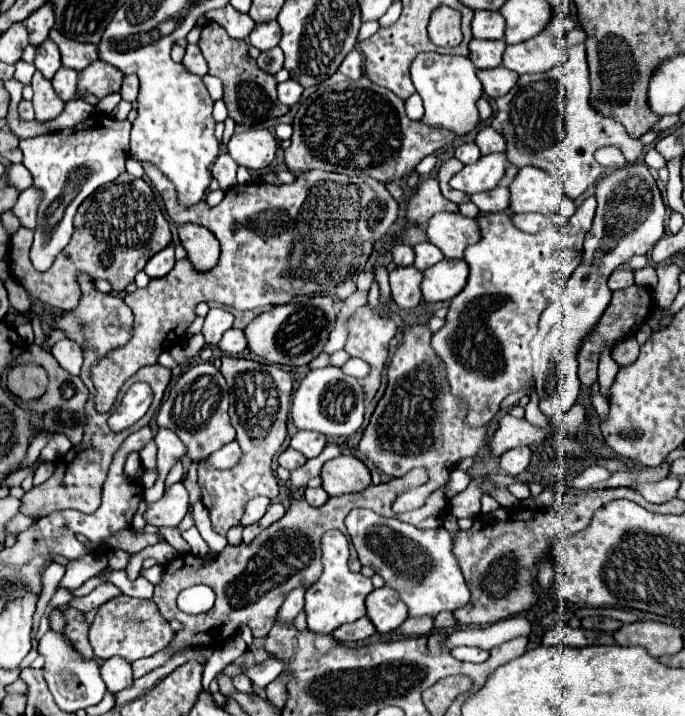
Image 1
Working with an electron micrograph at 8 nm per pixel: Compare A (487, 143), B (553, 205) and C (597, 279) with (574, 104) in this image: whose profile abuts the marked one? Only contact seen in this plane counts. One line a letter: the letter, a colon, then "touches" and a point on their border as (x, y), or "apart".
A: touches (501, 135)
B: touches (550, 176)
C: touches (600, 178)

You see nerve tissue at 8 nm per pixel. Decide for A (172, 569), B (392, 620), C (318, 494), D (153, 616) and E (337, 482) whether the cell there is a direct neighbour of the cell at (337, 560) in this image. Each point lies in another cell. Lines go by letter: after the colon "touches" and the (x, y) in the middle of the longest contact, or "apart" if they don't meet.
A: touches (321, 553)
B: touches (365, 602)
C: apart
D: apart
E: apart

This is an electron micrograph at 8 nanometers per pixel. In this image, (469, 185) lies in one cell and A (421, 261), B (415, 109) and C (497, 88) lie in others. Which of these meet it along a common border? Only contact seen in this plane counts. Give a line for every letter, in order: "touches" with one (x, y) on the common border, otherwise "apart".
A: apart
B: apart
C: apart

